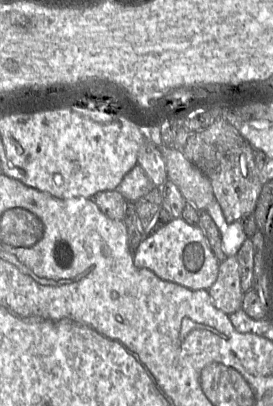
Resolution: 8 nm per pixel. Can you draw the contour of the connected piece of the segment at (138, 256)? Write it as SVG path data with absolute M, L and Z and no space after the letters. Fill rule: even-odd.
M182 217L174 218L163 227L156 227L152 234L143 238L134 251L134 264L146 268L160 279L174 282L190 290L208 290L216 281L220 262L215 257L203 231L197 225L188 224Z

